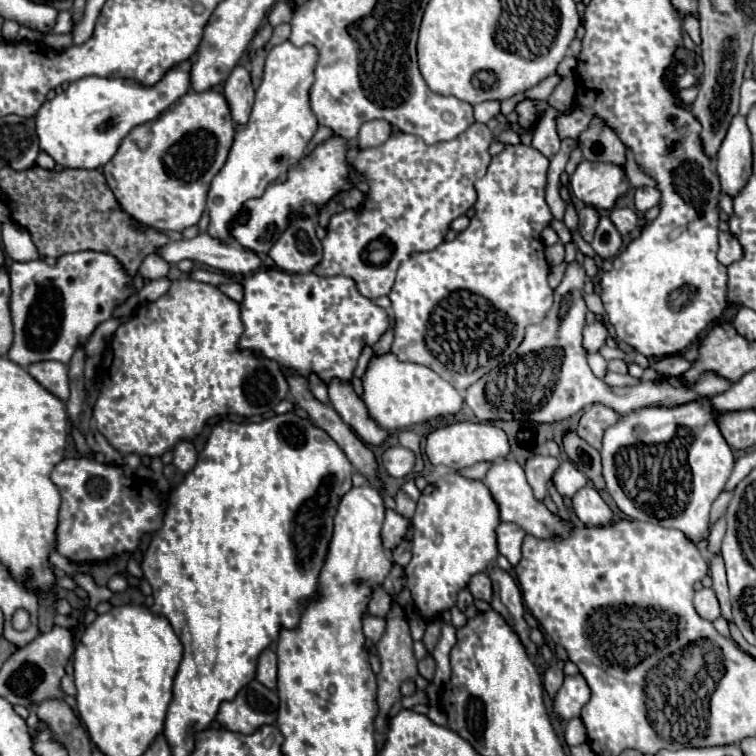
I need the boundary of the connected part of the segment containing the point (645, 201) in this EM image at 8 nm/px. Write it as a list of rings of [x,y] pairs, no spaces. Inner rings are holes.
[[[637,187],[635,189],[635,207],[641,213],[645,213],[647,209],[659,205],[659,199],[661,199],[661,195],[655,187]]]

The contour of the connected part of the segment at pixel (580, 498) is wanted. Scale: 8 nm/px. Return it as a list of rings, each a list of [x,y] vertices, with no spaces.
[[[591,485],[581,487],[581,491],[577,491],[577,495],[573,495],[571,505],[573,505],[575,515],[589,527],[607,525],[613,519],[611,509],[601,499],[599,491],[595,487],[591,487]]]

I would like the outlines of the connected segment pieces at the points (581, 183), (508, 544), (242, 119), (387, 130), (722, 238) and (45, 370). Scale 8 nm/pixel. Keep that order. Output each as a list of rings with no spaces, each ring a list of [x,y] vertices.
[[[581,161],[571,175],[571,187],[577,199],[581,199],[585,205],[593,205],[597,209],[611,209],[615,201],[627,193],[627,177],[621,167],[613,167],[611,163],[591,163],[591,161]]]
[[[501,523],[497,527],[497,547],[499,553],[509,559],[511,565],[517,565],[521,559],[521,545],[523,545],[525,531],[515,523]]]
[[[235,67],[231,71],[229,79],[225,81],[223,95],[227,99],[235,125],[245,125],[253,107],[253,85],[245,67]]]
[[[367,121],[359,129],[357,143],[361,149],[369,149],[385,143],[389,137],[391,137],[391,125],[387,121]]]
[[[719,233],[719,255],[717,259],[723,265],[731,265],[743,257],[743,249],[739,241],[731,233]]]
[[[41,361],[27,367],[29,375],[43,385],[49,393],[59,397],[61,401],[69,399],[69,379],[67,379],[67,365],[59,361]]]

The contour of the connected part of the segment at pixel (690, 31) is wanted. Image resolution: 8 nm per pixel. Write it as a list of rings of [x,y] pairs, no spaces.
[[[685,15],[683,19],[683,29],[687,31],[687,35],[693,39],[693,43],[701,43],[701,37],[699,37],[699,21],[693,17],[693,15]]]

